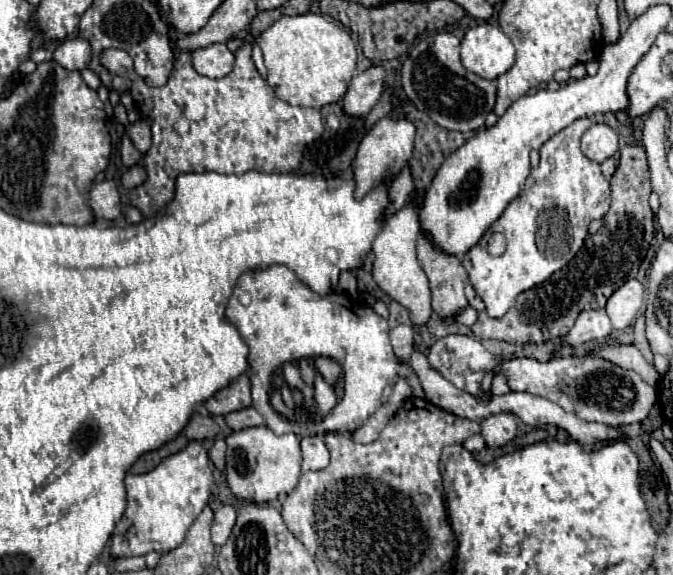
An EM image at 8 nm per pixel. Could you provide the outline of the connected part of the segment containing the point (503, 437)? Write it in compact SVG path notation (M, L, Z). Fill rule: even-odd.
M498 413L482 421L482 437L488 447L502 447L516 437L516 419L510 413Z

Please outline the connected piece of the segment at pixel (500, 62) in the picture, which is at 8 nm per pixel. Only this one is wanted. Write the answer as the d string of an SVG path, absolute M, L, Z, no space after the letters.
M485 21L464 35L462 65L478 77L494 81L514 65L514 45L498 25Z

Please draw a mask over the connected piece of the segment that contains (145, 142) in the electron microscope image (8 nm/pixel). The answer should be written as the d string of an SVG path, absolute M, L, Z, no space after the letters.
M136 121L134 125L130 125L128 133L130 133L130 139L132 139L134 147L136 147L140 153L146 153L148 147L150 147L150 143L152 143L150 123L148 123L148 121Z

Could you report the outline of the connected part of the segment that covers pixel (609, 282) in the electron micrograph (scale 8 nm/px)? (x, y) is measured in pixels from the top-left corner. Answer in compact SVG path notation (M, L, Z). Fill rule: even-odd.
M628 145L620 151L620 163L610 179L610 189L612 205L604 217L604 227L586 239L584 247L566 267L562 267L538 287L532 287L530 291L518 295L516 305L504 317L490 319L486 313L480 313L478 321L472 325L472 333L478 339L500 339L516 345L562 339L576 323L580 307L582 311L604 307L606 299L626 281L628 269L630 277L638 275L638 267L644 261L654 237L654 213L648 205L648 197L652 191L650 173L646 153L640 145Z

